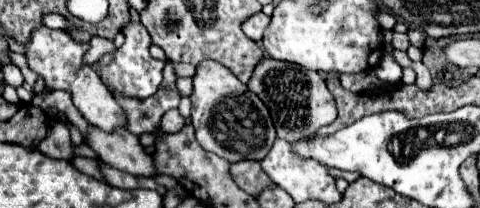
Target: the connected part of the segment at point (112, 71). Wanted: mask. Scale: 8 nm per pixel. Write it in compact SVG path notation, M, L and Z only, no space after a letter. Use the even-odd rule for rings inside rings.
M128 22L121 31L126 36L126 42L114 52L114 60L102 72L102 80L110 82L116 90L120 90L126 96L148 98L148 96L152 96L158 90L158 86L162 82L164 62L150 56L148 46L152 44L152 40L150 40L148 31L140 22ZM122 70L124 70L124 82L122 82Z

